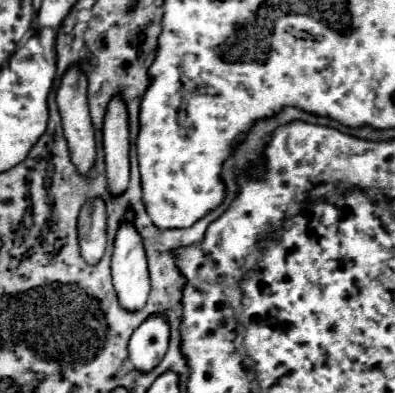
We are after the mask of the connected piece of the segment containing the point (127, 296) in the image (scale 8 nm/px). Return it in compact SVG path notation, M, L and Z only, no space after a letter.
M131 207L127 209L127 213L119 225L117 237L115 237L113 259L111 259L111 275L113 275L113 285L115 285L115 291L119 295L121 307L125 307L129 311L141 309L147 301L149 291L151 291L151 283L149 283L149 271L147 271L145 245L143 245L139 231L135 229L135 211Z

